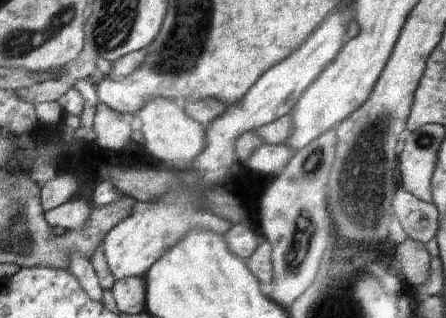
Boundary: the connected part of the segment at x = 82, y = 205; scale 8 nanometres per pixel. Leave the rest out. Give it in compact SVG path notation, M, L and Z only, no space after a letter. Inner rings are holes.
M87 198L70 199L64 204L43 213L46 222L53 227L62 227L69 231L85 228L92 212Z

